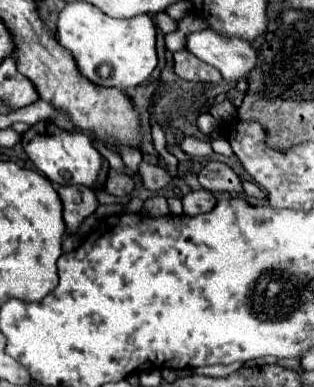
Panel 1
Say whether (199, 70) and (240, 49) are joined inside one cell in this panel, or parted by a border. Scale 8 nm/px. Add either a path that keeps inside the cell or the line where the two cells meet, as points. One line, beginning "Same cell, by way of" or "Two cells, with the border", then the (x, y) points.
Two cells, with the border (185, 48), (194, 56), (200, 58), (200, 60), (217, 68), (223, 79)

